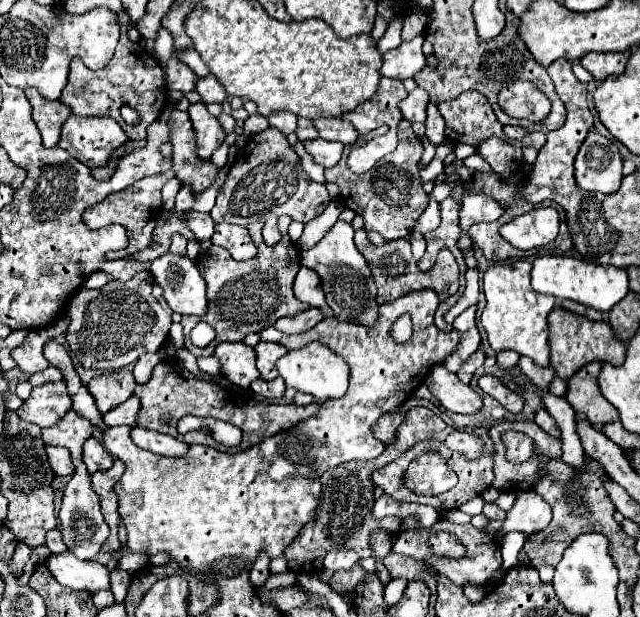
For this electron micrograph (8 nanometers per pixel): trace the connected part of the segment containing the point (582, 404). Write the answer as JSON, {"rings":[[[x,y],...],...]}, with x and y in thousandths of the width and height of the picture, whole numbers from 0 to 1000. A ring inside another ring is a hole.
{"rings":[[[923,587],[911,593],[898,609],[889,613],[889,632],[883,642],[898,661],[898,668],[914,674],[927,690],[942,690],[967,681],[967,671],[958,661],[958,655],[952,655],[936,635],[933,609],[939,596],[939,587]]]}

